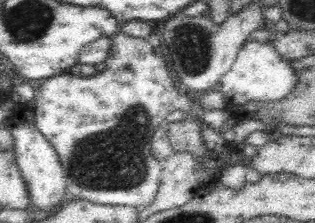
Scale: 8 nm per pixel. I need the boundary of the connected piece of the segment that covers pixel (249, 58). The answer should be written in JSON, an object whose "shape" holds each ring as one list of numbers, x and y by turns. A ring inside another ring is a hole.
{"shape":[[248,41,237,54,235,63,231,70,224,74,219,83,215,84,213,91,221,92,226,98,234,99,235,102,243,102,248,99,250,102,277,102,287,96,297,88,299,82,297,71,285,61,277,50,268,42]]}

